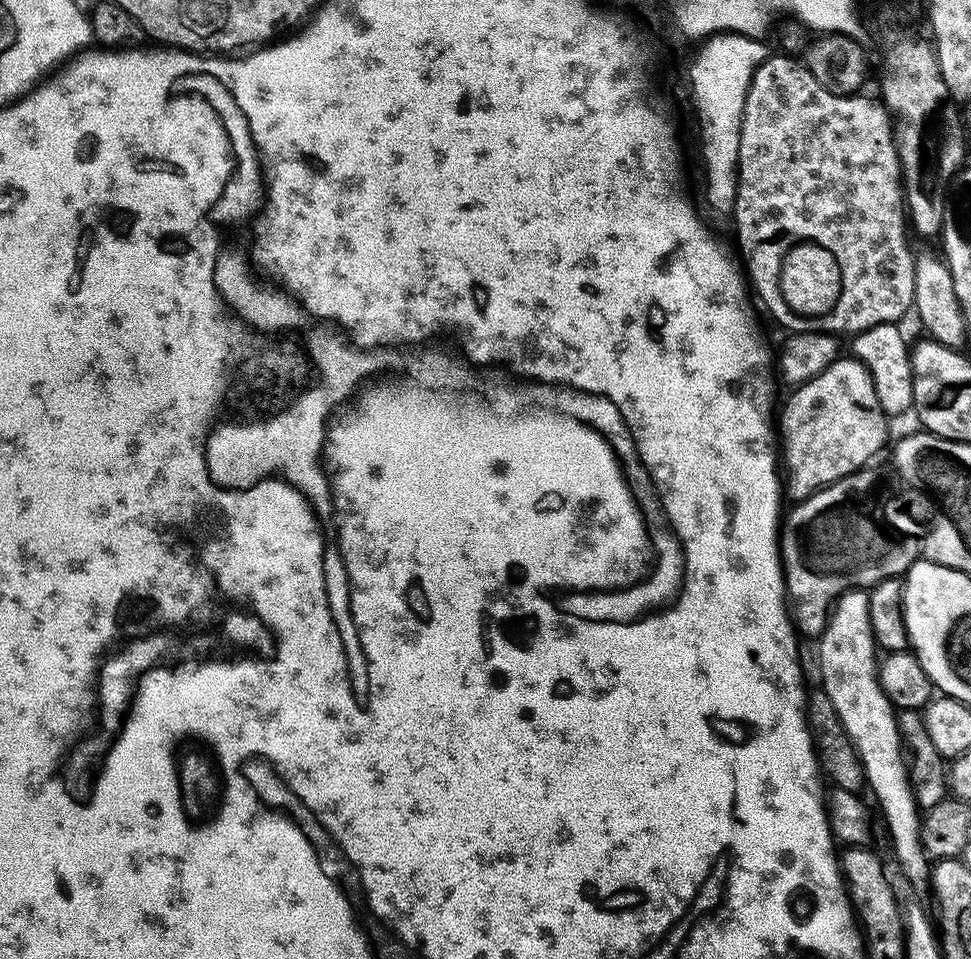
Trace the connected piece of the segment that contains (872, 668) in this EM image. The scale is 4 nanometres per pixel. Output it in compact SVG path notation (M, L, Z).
M853 588L841 594L831 609L832 617L827 617L824 624L824 633L818 637L820 644L820 678L826 694L833 702L833 710L841 720L848 735L849 742L853 745L864 768L867 787L876 795L880 803L880 812L884 815L884 824L892 835L892 848L896 851L896 860L899 871L912 883L917 893L927 893L930 888L930 857L924 847L924 839L920 837L922 812L917 807L916 794L913 781L910 779L910 764L906 759L906 745L901 737L897 709L888 700L888 696L880 685L878 671L878 645L876 636L872 632L870 622L870 606L868 605L869 593L863 588Z

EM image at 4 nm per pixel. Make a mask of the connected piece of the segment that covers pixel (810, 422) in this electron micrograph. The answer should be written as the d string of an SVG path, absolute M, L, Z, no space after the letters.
M853 356L837 357L826 370L799 385L793 392L795 393L787 400L781 416L780 413L778 416L778 442L785 470L785 493L787 497L789 494L791 501L799 502L873 461L870 459L886 442L888 418L879 404L871 372L861 360Z

